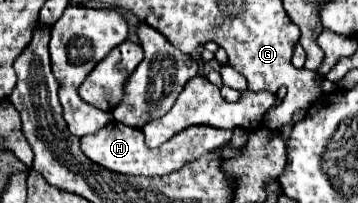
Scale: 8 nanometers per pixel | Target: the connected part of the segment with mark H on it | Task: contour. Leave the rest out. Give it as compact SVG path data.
M111 121L107 123L103 129L99 129L95 135L85 135L81 137L81 151L97 165L115 171L115 173L123 173L123 175L145 175L145 177L163 177L169 175L177 169L181 169L185 163L199 159L201 155L223 147L225 143L231 141L231 131L229 129L217 129L217 127L207 127L207 125L191 125L187 129L183 129L179 135L175 135L173 139L169 139L167 143L163 143L157 149L147 147L145 143L145 135L141 129Z

